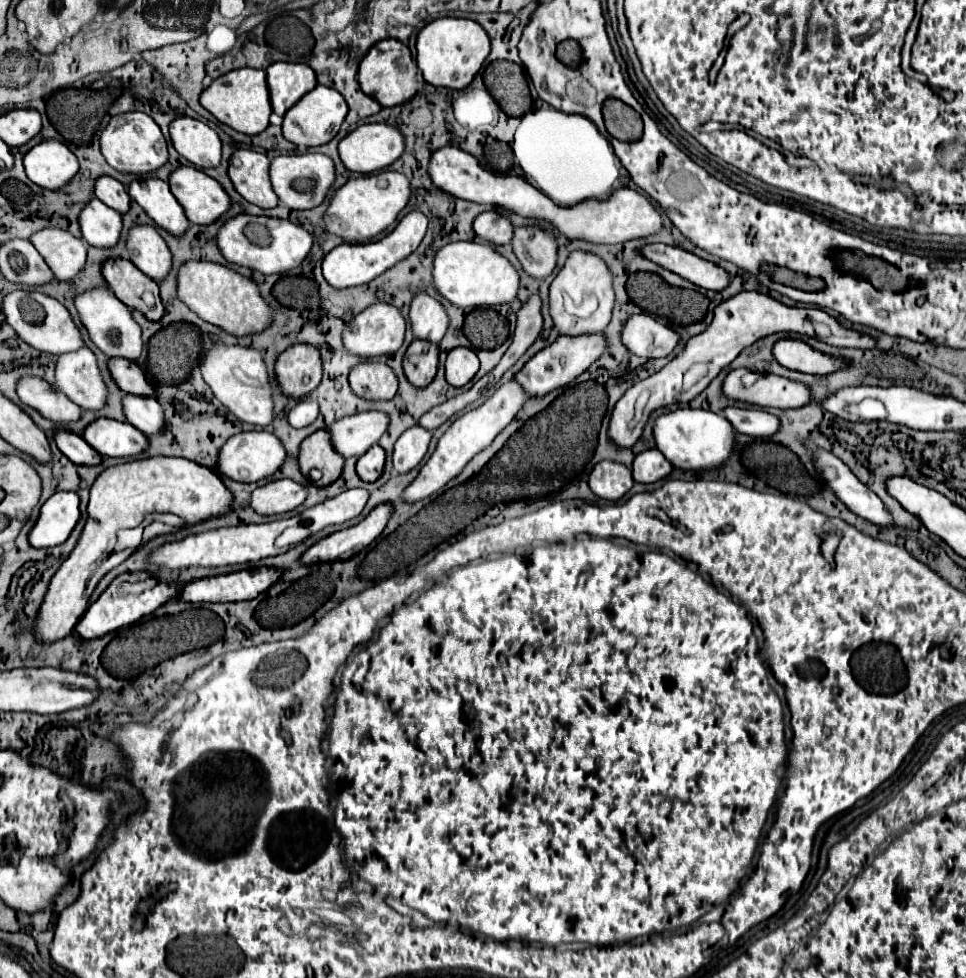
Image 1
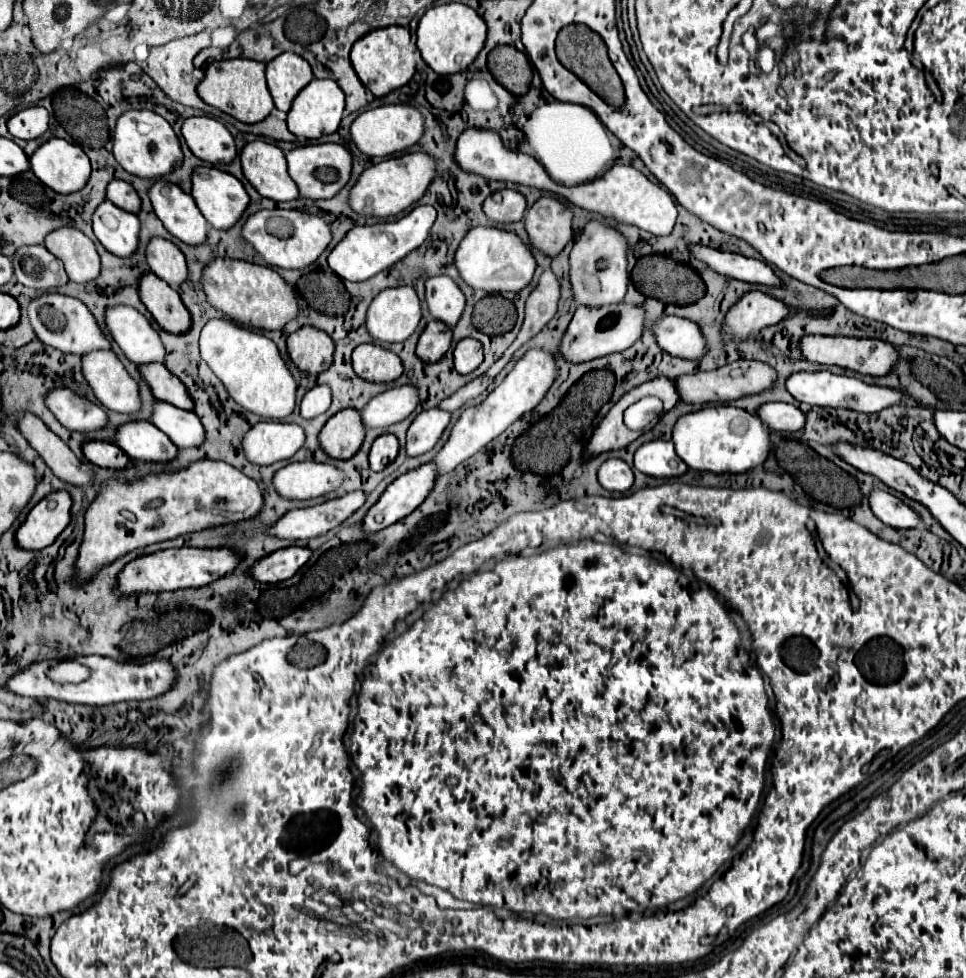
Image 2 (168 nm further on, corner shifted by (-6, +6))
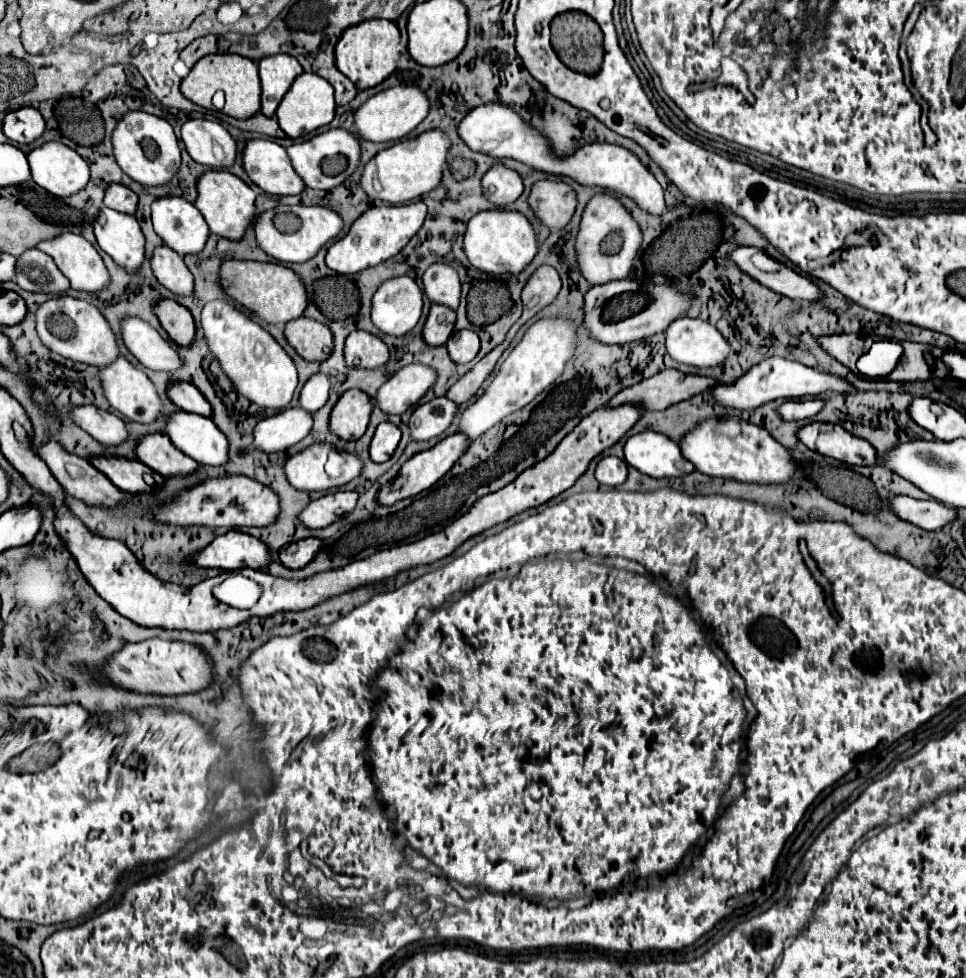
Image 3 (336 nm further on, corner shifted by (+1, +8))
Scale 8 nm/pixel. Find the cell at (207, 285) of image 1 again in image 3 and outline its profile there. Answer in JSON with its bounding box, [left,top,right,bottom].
[220,261,306,323]

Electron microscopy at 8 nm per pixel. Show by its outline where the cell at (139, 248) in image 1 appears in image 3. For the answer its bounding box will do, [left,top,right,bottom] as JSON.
[150,245,194,295]

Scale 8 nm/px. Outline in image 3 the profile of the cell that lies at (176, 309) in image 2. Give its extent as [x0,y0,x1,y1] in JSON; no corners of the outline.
[154,299,194,345]

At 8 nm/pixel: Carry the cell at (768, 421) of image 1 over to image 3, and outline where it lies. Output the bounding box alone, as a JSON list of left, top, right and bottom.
[778,399,822,421]

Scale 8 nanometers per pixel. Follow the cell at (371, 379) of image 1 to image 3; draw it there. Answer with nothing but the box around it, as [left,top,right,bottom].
[344,331,390,369]

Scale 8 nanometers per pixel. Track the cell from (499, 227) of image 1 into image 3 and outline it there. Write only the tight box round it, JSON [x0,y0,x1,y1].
[482,165,522,207]

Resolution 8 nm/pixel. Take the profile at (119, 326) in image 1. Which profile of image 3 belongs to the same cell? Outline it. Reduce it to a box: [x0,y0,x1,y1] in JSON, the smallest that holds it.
[120,317,182,371]

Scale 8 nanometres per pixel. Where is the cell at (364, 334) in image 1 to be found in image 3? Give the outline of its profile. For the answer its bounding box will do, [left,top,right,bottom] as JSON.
[372,277,422,337]

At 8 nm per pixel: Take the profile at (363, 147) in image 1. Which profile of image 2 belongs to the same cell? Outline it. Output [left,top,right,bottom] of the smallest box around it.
[351,105,425,157]

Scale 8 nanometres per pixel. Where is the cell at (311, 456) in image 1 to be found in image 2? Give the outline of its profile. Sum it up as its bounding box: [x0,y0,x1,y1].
[319,409,365,459]

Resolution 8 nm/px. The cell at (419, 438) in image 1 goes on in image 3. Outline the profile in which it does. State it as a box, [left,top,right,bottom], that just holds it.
[410,397,456,441]

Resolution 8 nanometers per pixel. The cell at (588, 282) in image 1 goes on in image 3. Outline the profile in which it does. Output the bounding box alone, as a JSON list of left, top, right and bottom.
[576,193,642,287]

